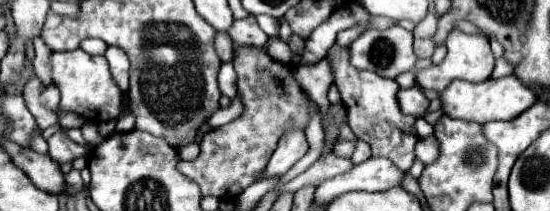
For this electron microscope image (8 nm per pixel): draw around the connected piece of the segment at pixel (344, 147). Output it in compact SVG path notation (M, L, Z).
M339 139L335 145L333 145L333 153L337 157L345 157L349 159L353 155L353 149L355 149L355 143L353 141L345 141L345 139Z

